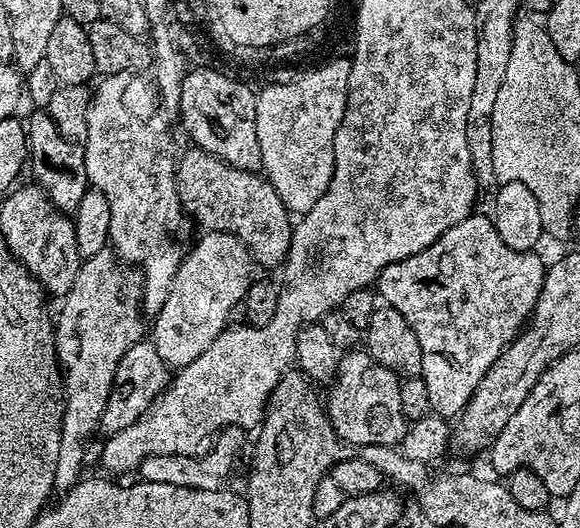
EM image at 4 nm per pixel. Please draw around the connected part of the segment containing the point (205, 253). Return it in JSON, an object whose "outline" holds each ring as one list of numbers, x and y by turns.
{"outline":[[211,231,202,236,193,248,190,246,186,250,175,273,175,281,171,281,167,301,163,301,163,309,159,309,152,320,153,327,151,323,152,343,169,369,186,367,191,361,195,361,195,357,199,357,199,353,203,353,203,349,207,349,207,345,211,345,215,337,219,337,219,333,230,322,229,314,232,313,233,306,236,308,242,302,251,282,249,250,235,236,228,235,226,231]]}

